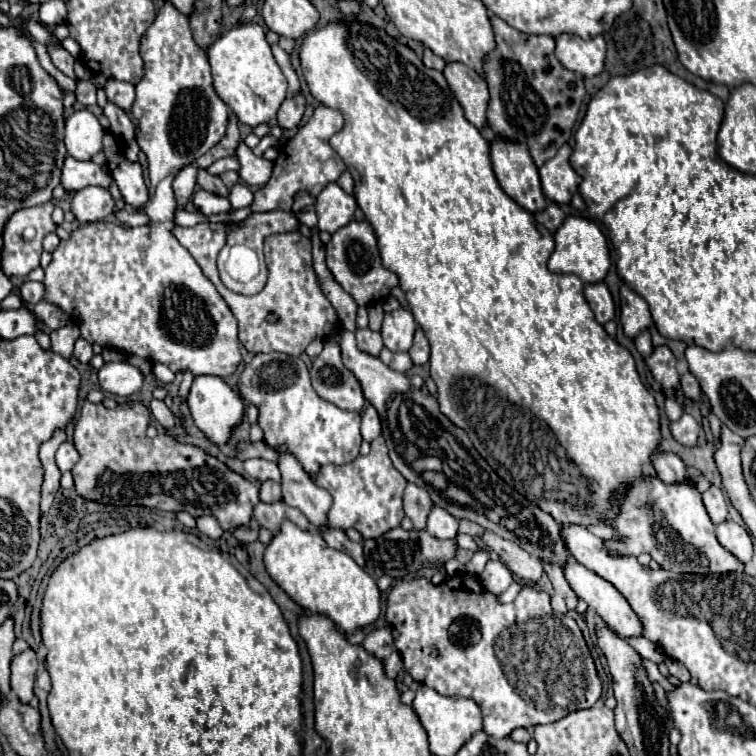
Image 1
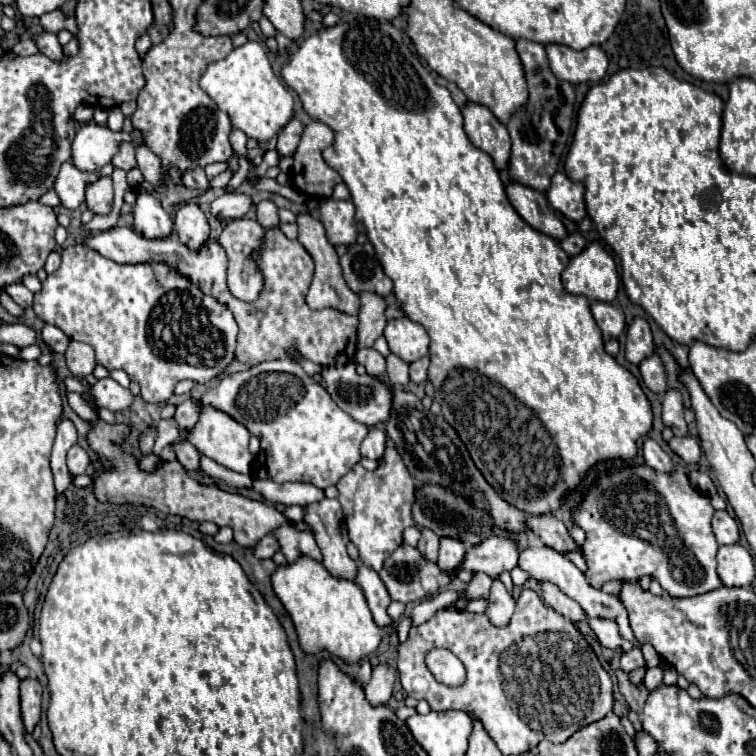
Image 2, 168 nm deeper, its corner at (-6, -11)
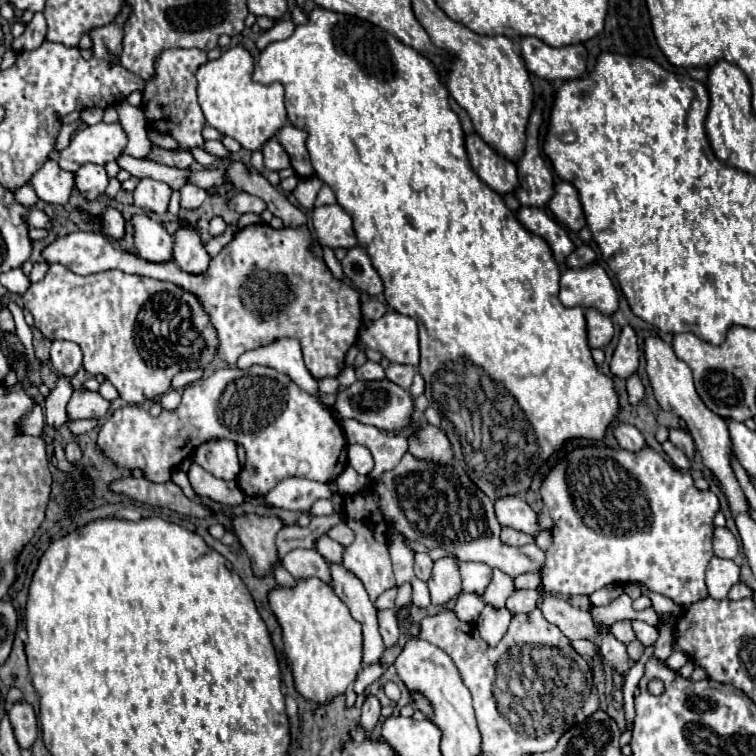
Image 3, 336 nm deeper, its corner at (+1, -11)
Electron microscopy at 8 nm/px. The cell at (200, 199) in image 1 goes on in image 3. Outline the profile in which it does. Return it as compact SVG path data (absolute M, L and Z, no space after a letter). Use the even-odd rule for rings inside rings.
M245 191L235 193L235 195L227 201L227 205L229 205L233 211L239 211L241 215L243 215L243 213L263 213L265 207L267 207L259 197L249 195L249 193L245 193Z

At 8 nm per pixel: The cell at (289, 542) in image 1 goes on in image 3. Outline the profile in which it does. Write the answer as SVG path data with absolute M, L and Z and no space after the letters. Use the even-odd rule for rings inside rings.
M307 577L299 579L291 589L271 589L269 605L283 627L283 643L293 669L295 689L319 703L345 693L363 667L363 635L361 625L351 617L347 605L333 593L329 583Z

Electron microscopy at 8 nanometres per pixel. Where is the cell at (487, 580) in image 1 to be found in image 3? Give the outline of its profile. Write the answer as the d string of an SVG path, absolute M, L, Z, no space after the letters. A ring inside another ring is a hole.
M485 605L485 609L481 611L481 617L477 621L477 629L481 633L481 637L489 643L489 645L497 645L511 621L511 611L507 607L493 607L493 605Z

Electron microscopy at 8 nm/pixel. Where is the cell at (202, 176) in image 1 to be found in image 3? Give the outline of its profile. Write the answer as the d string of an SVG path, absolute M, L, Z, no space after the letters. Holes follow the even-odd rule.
M153 147L147 159L155 159L157 163L163 163L169 167L179 167L179 169L189 169L191 163L195 161L189 151L167 151L161 147Z

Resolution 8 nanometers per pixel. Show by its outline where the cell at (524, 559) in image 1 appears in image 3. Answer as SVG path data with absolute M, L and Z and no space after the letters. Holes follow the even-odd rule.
M555 595L543 597L541 611L543 611L543 617L549 623L557 625L565 637L595 641L595 627L593 627L589 611L577 609Z

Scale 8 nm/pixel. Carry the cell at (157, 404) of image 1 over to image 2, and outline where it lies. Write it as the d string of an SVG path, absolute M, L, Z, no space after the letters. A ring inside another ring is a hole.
M180 441L178 445L174 445L174 451L176 451L176 459L184 465L184 469L188 471L200 469L200 453L188 441Z

